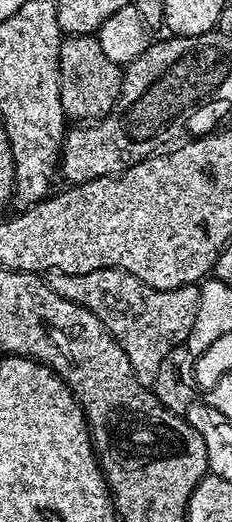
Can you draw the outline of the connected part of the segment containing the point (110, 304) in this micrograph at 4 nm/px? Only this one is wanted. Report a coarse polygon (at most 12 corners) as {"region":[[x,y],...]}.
{"region":[[51,270],[87,308],[142,388],[188,343],[196,285],[156,290],[126,270]]}

